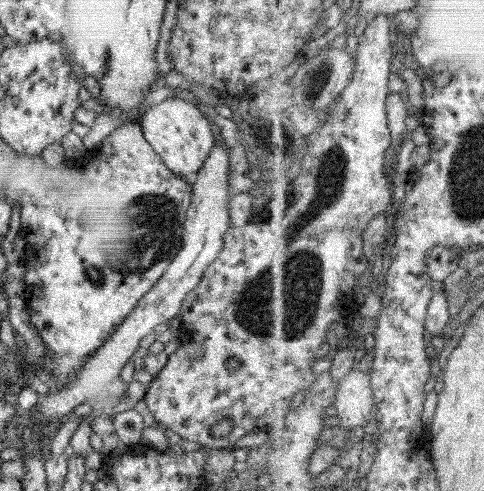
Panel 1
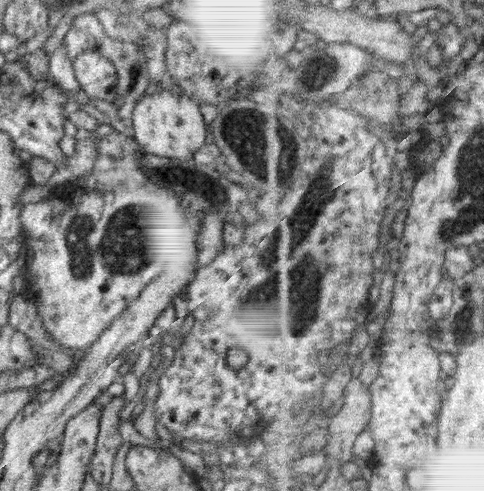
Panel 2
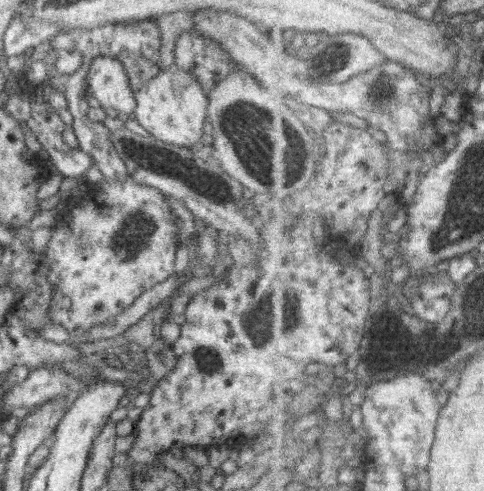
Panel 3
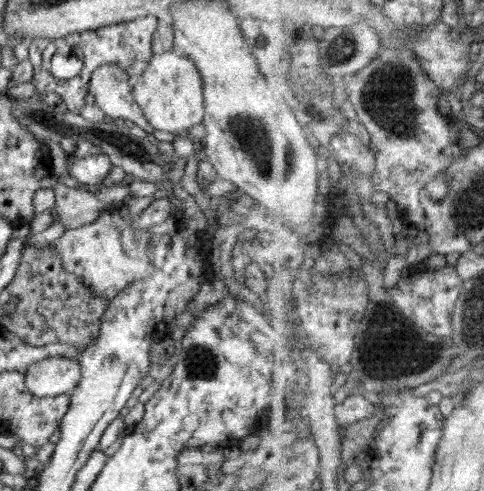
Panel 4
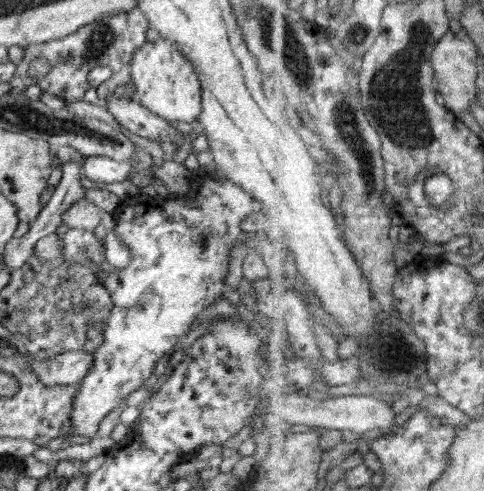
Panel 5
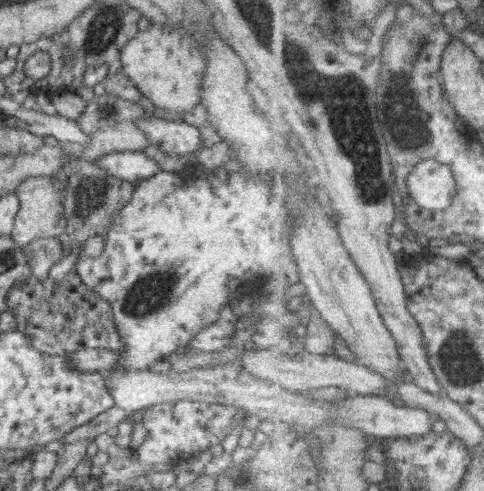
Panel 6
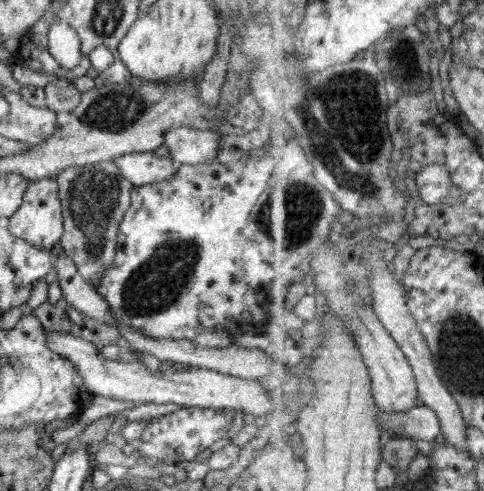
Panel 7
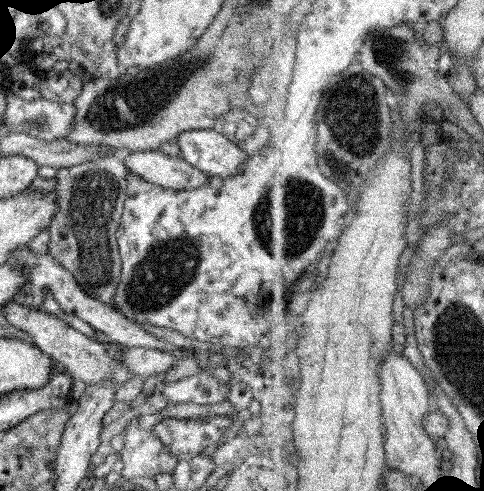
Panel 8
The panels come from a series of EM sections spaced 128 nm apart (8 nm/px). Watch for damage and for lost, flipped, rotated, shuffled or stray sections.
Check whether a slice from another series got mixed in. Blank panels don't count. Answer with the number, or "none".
none

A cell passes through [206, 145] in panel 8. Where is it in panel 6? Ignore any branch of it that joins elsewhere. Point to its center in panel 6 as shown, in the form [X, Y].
[174, 138]

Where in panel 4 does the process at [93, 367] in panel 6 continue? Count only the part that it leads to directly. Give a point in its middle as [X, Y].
[53, 377]

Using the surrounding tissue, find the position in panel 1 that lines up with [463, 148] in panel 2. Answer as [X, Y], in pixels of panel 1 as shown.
[457, 153]

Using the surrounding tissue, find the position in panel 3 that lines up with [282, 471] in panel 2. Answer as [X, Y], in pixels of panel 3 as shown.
[276, 476]

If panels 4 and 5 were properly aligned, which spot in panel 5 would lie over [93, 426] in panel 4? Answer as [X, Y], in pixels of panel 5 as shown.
[93, 426]

